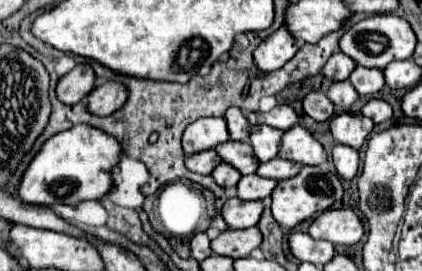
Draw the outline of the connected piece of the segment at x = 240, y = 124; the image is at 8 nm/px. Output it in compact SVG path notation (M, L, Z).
M231 107L225 113L227 129L229 129L229 139L231 141L247 141L249 139L249 121L241 113L239 107Z

